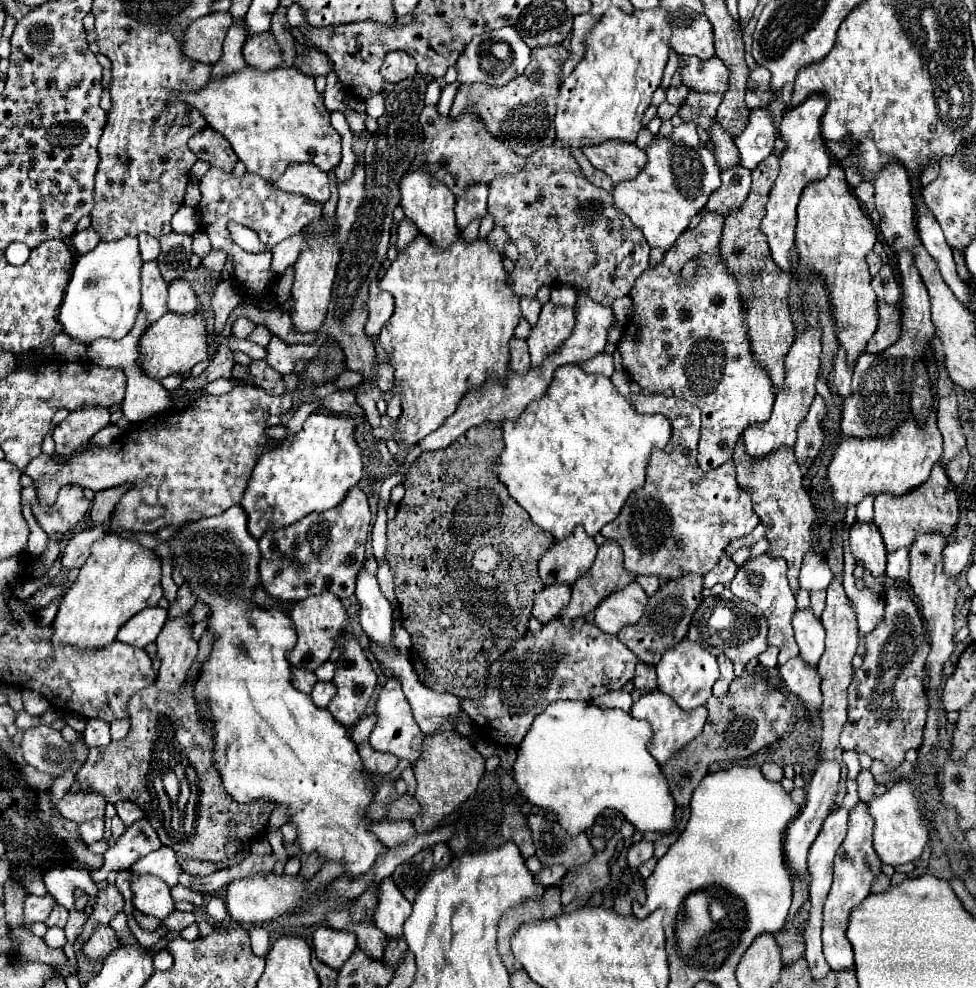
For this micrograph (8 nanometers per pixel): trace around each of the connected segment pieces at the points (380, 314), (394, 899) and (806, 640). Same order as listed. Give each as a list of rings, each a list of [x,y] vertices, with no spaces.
[[[378,278],[370,284],[368,296],[368,322],[366,322],[366,336],[380,334],[382,326],[390,320],[394,312],[394,296],[378,288]]]
[[[384,878],[378,884],[376,892],[376,908],[372,914],[372,922],[386,932],[388,938],[402,936],[402,924],[410,916],[412,904],[402,896],[392,878]]]
[[[804,608],[794,612],[792,628],[796,634],[796,642],[800,646],[800,656],[808,664],[816,666],[824,652],[824,638],[826,638],[822,622],[814,616],[812,608]]]

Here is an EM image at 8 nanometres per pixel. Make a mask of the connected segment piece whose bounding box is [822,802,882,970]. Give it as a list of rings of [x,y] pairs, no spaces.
[[[864,802],[856,804],[850,812],[848,834],[842,842],[842,848],[836,852],[836,858],[834,858],[834,882],[824,904],[822,942],[824,942],[824,956],[832,970],[844,970],[844,968],[854,966],[852,944],[848,944],[848,938],[846,938],[850,912],[852,908],[860,906],[868,898],[872,882],[882,872],[882,862],[872,846],[872,830],[874,830],[874,818],[868,814],[868,804]]]

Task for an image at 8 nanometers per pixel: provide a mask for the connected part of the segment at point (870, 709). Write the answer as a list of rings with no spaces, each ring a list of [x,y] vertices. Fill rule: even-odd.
[[[890,586],[884,594],[886,612],[882,622],[866,634],[866,654],[864,664],[854,670],[852,684],[848,686],[848,720],[840,736],[842,750],[854,750],[858,754],[868,754],[874,760],[882,760],[888,768],[896,768],[904,762],[908,750],[918,750],[922,744],[924,720],[926,720],[926,692],[924,692],[924,664],[928,658],[926,630],[922,616],[904,588]]]

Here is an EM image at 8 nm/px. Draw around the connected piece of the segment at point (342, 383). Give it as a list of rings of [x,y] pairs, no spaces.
[[[345,369],[337,378],[336,386],[339,390],[350,389],[362,381],[362,375],[359,372]]]

